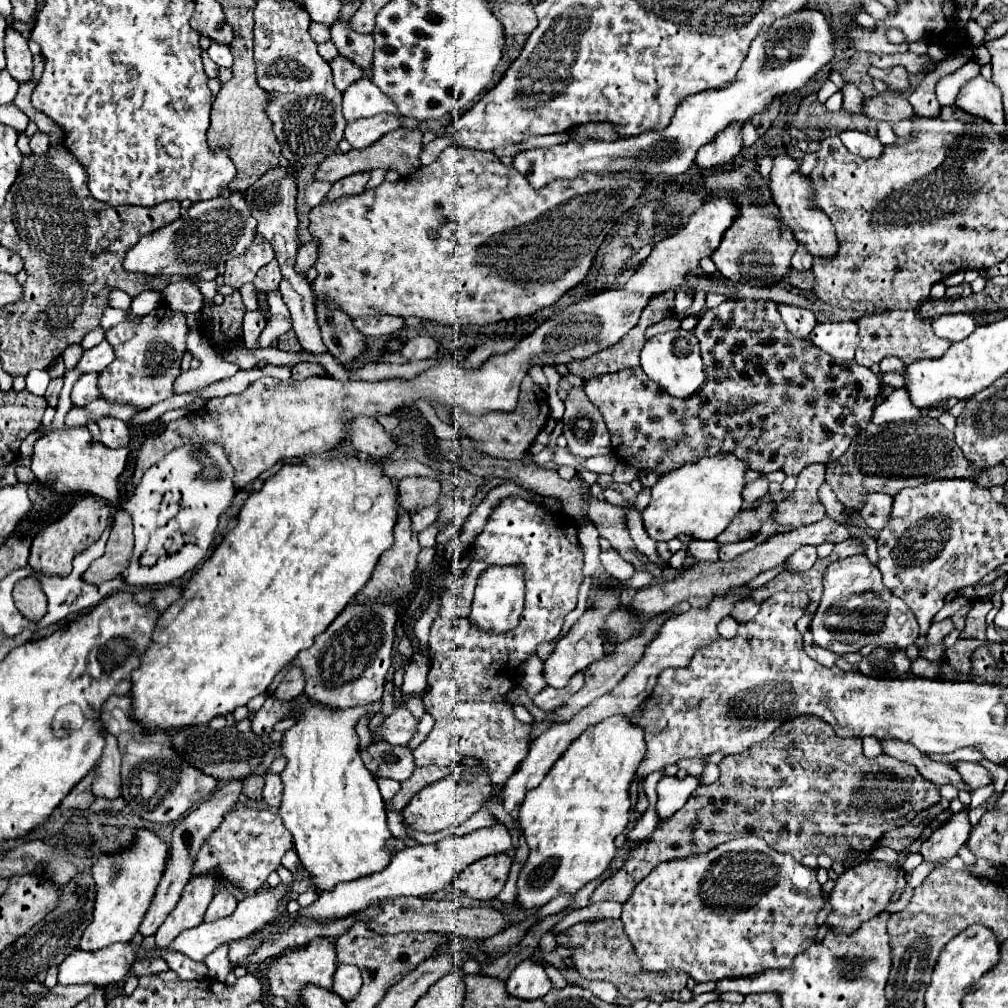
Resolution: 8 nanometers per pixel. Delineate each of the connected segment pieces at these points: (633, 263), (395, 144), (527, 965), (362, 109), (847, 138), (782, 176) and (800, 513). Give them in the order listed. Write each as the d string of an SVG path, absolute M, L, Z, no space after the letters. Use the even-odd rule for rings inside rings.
M654 243L648 244L641 248L637 253L635 253L623 267L623 269L632 269L637 268L638 265L644 261L651 252L651 249L654 247Z
M398 128L394 132L388 132L386 136L382 136L376 144L364 148L364 150L350 150L346 154L332 154L328 156L328 160L324 160L318 170L316 170L316 180L326 180L326 182L336 182L344 176L356 174L356 172L364 172L364 170L396 170L400 176L408 176L412 172L416 172L420 168L420 160L418 154L422 150L422 132L410 130L410 128Z
M530 960L520 962L506 982L506 992L520 1000L538 1000L546 996L548 990L552 990L552 982L546 970Z
M364 76L360 82L352 84L352 88L344 92L342 114L346 118L346 124L360 118L376 116L382 112L402 118L396 104L388 96L384 96L384 92L380 92L380 88L376 88L376 84L372 84L368 76Z
M840 132L838 134L842 144L856 156L862 156L862 158L878 158L884 150L884 146L880 144L878 138L870 136L870 134L864 134L864 132Z
M778 156L770 174L770 192L774 204L780 208L780 218L784 228L788 228L796 242L804 244L814 258L832 258L838 252L838 238L832 222L820 210L810 210L812 202L812 184L810 178L798 174L798 162L790 156Z
M810 464L798 474L796 490L774 510L774 518L780 524L792 524L798 528L814 524L826 516L816 494L824 482L824 472L824 464Z

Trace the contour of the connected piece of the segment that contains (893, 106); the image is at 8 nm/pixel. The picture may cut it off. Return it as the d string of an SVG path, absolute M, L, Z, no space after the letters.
M880 94L876 98L870 98L862 106L862 114L866 114L872 120L886 120L888 124L896 124L904 118L912 118L914 110L906 98L892 96L892 94Z

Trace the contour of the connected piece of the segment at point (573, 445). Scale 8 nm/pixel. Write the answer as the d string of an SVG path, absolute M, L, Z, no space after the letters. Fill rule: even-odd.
M572 388L564 400L564 428L562 434L568 440L572 454L580 458L592 458L600 454L610 454L610 434L600 416L600 410L588 400L582 388Z

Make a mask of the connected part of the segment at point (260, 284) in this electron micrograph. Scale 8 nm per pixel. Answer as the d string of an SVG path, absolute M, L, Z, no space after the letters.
M272 260L272 264L266 264L264 268L258 270L256 278L252 280L252 284L262 290L262 292L270 292L270 290L278 290L278 284L282 280L282 274L280 274L280 266L276 260Z

